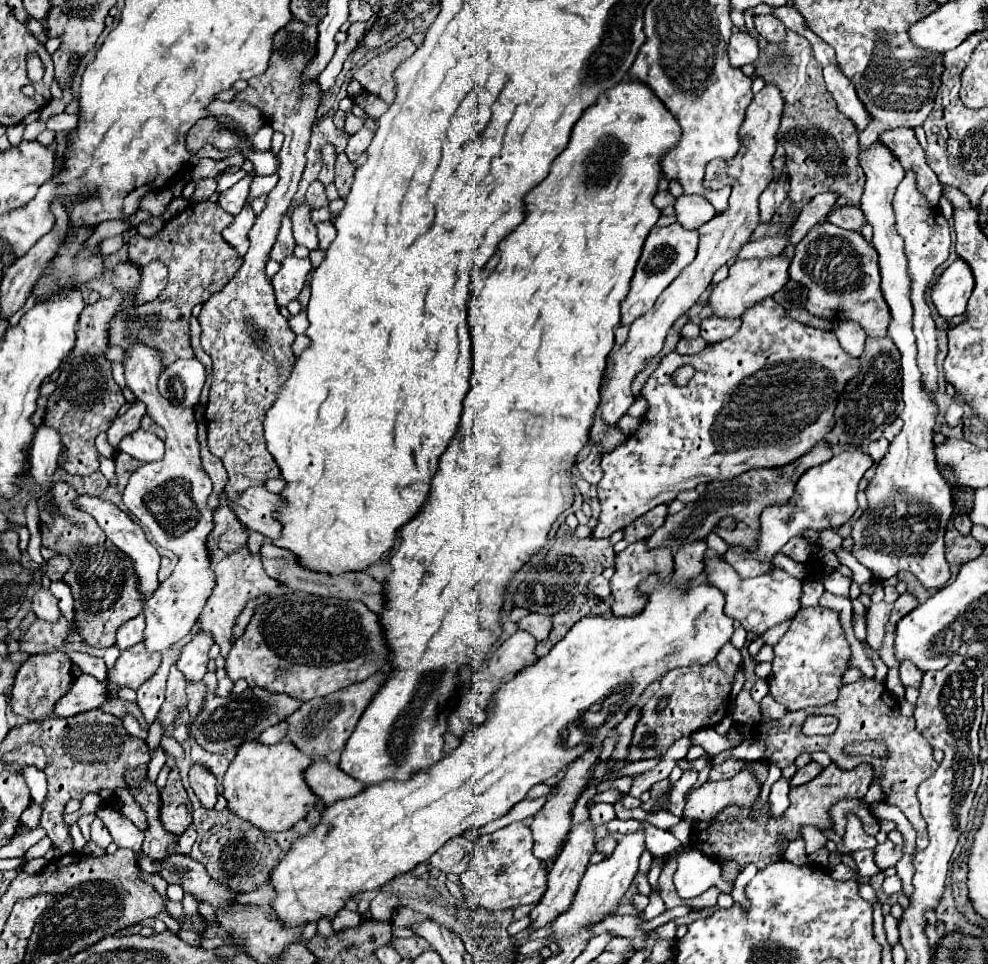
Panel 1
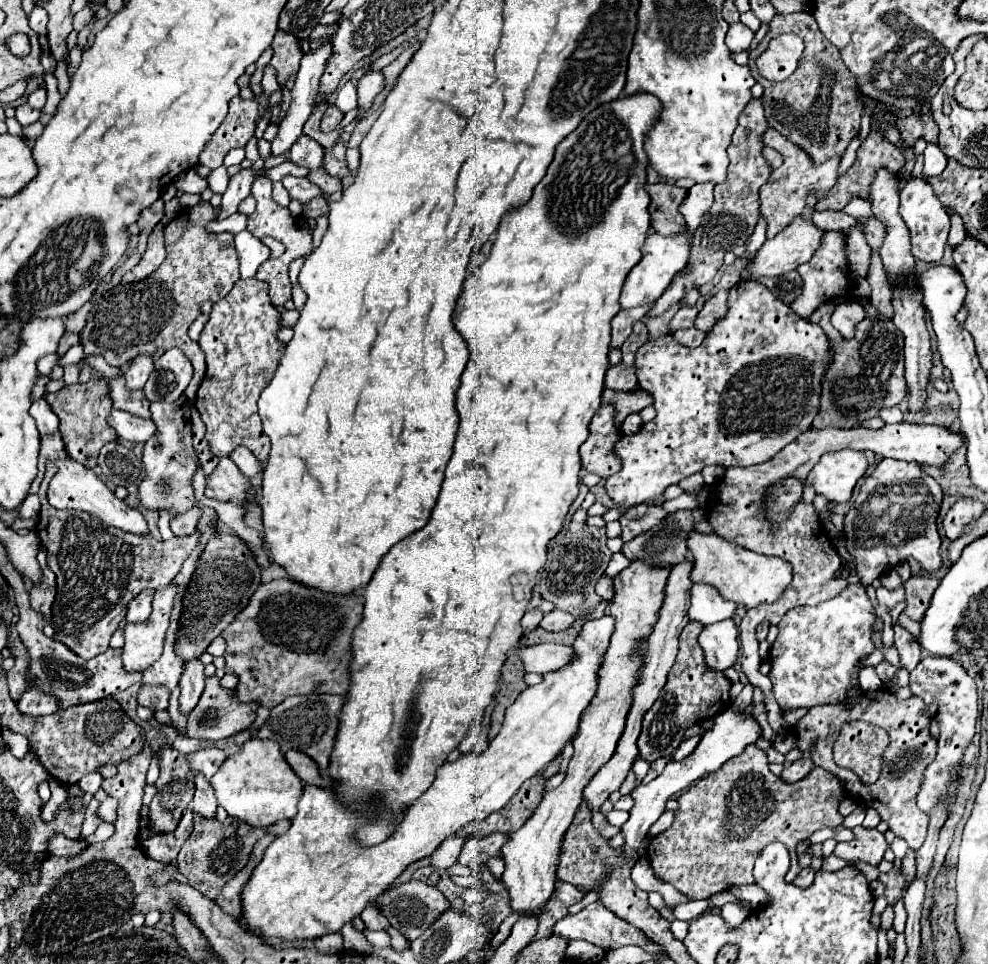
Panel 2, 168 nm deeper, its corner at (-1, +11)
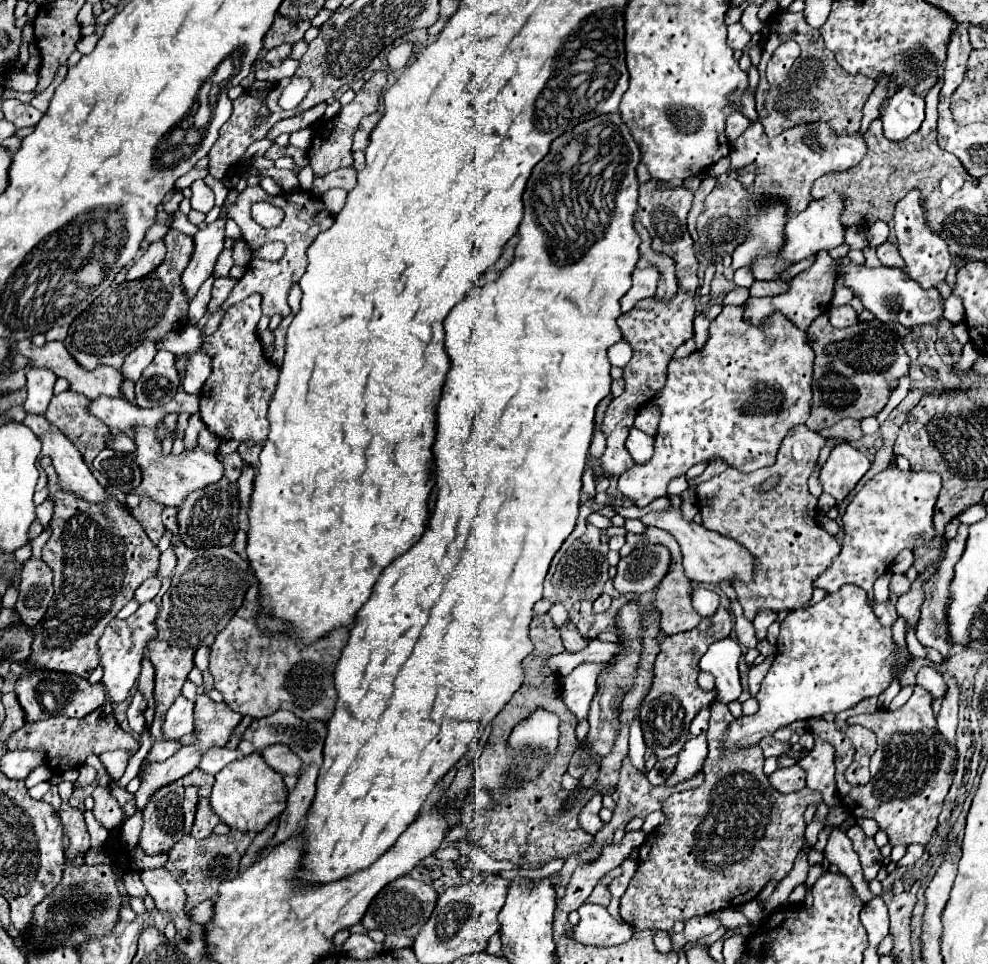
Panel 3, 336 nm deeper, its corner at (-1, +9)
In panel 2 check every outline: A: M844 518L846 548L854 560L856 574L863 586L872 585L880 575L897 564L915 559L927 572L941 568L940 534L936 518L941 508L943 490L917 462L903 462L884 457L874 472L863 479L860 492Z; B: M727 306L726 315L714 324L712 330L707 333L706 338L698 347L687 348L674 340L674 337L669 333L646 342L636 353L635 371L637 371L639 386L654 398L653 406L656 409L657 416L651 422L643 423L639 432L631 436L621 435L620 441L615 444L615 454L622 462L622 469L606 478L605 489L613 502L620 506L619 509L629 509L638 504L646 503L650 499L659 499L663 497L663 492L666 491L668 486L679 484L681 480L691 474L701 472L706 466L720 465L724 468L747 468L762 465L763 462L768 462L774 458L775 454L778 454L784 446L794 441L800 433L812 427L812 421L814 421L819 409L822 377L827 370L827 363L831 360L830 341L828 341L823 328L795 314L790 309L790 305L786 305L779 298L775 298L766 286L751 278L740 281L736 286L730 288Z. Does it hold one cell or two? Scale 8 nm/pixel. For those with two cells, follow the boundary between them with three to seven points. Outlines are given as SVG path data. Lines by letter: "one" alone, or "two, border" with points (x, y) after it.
A: one
B: one

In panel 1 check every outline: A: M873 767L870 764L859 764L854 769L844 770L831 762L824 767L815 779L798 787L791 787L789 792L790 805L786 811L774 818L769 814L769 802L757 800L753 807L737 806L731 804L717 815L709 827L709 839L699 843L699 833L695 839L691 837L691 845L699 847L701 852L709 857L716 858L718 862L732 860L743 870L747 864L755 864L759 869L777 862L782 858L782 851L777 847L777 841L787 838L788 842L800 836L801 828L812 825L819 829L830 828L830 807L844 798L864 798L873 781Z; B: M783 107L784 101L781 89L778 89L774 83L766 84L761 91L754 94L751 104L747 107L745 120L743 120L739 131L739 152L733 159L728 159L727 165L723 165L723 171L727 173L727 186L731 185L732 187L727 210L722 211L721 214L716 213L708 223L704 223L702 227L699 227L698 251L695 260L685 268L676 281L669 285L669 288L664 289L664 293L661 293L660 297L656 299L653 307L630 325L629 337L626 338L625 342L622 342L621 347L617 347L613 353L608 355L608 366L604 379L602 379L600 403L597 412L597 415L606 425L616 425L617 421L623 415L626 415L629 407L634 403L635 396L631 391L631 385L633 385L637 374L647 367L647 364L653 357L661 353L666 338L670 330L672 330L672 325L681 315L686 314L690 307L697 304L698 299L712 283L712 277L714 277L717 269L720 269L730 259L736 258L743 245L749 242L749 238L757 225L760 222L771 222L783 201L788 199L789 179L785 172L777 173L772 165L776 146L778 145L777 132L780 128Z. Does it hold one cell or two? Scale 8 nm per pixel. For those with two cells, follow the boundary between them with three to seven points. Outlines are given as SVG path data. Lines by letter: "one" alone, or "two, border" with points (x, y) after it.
A: one
B: two, border (777, 173), (768, 182), (758, 198), (760, 221)

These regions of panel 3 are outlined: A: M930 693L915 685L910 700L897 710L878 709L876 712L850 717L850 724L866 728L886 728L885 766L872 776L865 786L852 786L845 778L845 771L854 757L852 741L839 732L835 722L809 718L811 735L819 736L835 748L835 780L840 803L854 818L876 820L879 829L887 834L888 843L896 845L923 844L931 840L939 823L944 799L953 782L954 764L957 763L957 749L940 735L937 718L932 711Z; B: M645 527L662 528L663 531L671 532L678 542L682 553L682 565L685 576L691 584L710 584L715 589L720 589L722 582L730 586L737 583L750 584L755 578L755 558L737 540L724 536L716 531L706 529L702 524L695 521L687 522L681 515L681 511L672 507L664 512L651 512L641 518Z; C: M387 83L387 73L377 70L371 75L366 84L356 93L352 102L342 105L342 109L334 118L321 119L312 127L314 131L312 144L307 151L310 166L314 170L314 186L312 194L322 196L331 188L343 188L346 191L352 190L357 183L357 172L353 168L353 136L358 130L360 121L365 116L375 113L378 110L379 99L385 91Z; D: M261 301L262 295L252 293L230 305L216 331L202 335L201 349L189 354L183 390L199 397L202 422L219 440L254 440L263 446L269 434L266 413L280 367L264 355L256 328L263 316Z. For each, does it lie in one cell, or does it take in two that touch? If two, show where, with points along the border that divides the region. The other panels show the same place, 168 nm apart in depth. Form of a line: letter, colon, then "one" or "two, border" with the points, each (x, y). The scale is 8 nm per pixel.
A: one
B: one
C: two, border (352, 167), (340, 167), (316, 177)
D: two, border (201, 348), (210, 359), (211, 370), (201, 386), (198, 396)

